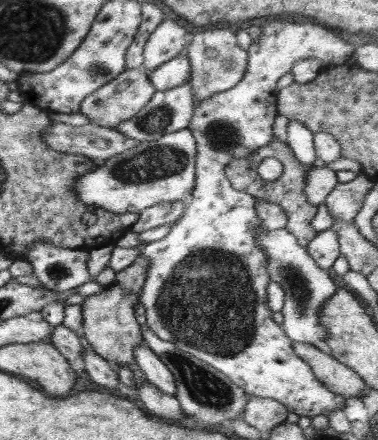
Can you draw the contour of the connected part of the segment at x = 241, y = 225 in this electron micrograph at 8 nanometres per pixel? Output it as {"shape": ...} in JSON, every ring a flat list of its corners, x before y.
{"shape":[[273,20,261,28,259,39,252,41,247,50,248,65,241,82,209,100,195,102,195,112,188,126,197,147,195,186,183,216,171,224,167,236,142,245,138,254,149,262,140,303,146,310,146,325,161,340,175,344,179,351,196,356,221,371,246,394,277,400,288,411,311,419,319,414,328,417,333,410,343,409,345,398,331,392,317,380,311,367,295,354,292,340,271,318,273,312,266,301,266,288,271,282,268,258,263,249,257,247,256,234,263,228,256,213,257,198,233,188,224,170,230,160,248,156,272,141,273,122,277,115,275,84,281,76,290,72,298,60,316,58,323,66,343,64,354,50,353,44,348,44,317,24]]}

